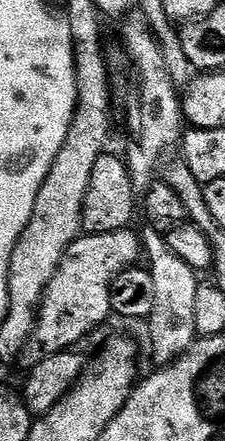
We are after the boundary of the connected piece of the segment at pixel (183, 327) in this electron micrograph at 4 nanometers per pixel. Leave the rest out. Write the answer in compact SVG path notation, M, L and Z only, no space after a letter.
M145 227L145 230L140 230L139 236L144 260L149 260L147 268L151 284L155 287L155 307L151 307L151 315L147 319L149 341L153 344L156 364L169 365L188 351L198 338L195 327L195 291L199 284L199 273L198 270L187 267L187 263L183 263L183 259L171 251L166 234Z

